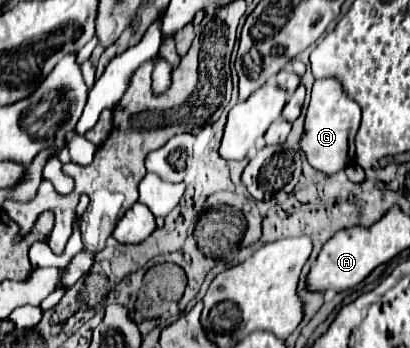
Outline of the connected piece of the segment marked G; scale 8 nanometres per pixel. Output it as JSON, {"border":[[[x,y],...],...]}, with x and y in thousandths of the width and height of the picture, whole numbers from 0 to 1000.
{"border":[[[815,221],[771,227],[761,250],[756,307],[741,348],[746,382],[737,388],[732,405],[737,434],[751,451],[751,468],[795,503],[815,503],[834,491],[854,468],[859,382],[873,376],[873,359],[878,359],[878,307],[863,284],[844,273],[844,256]]]}

